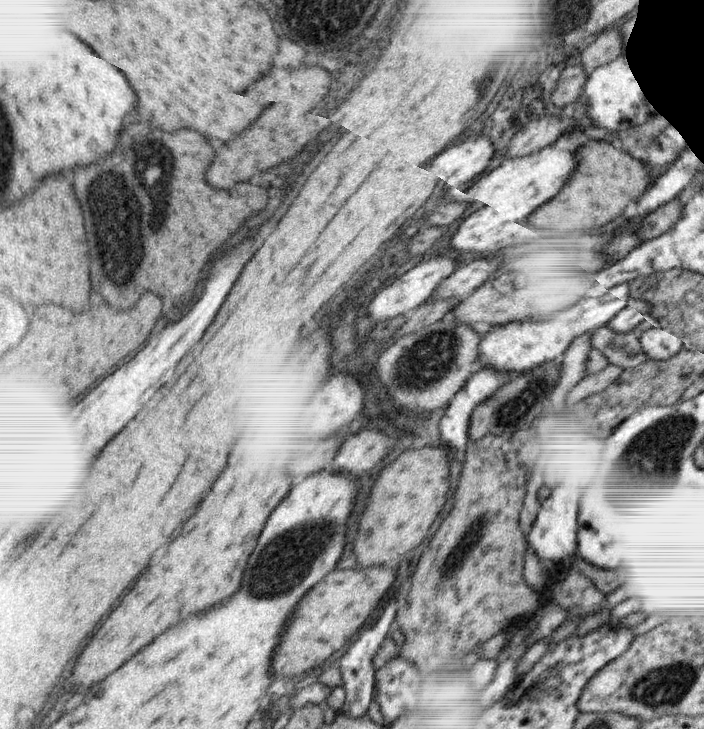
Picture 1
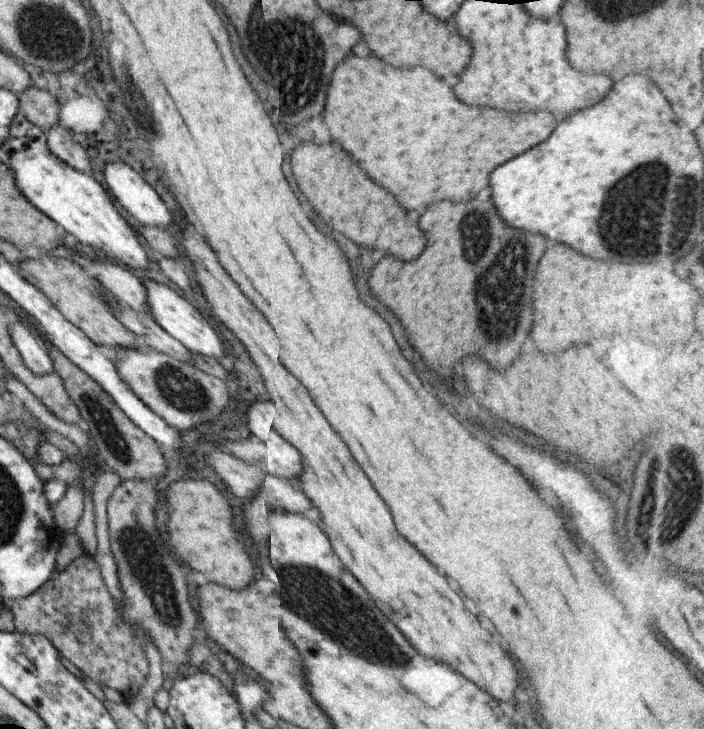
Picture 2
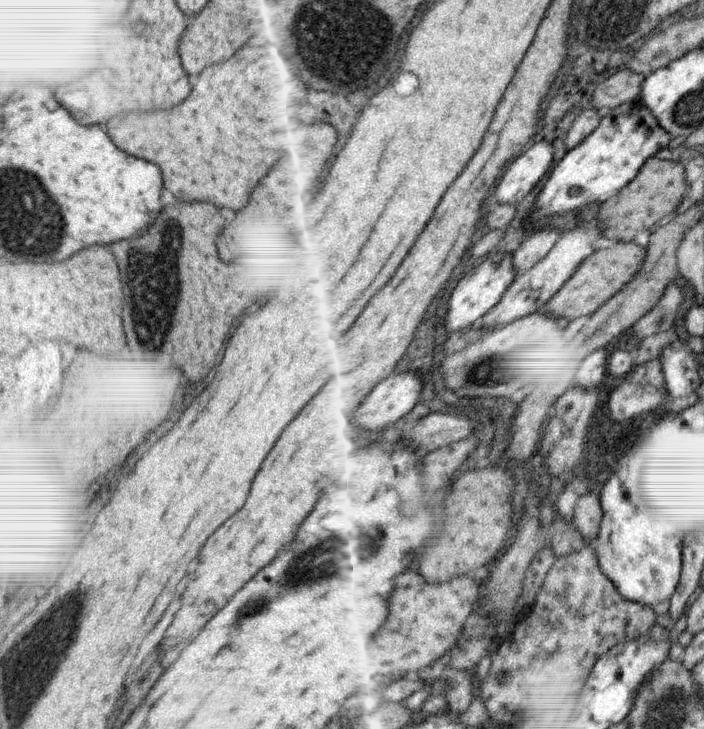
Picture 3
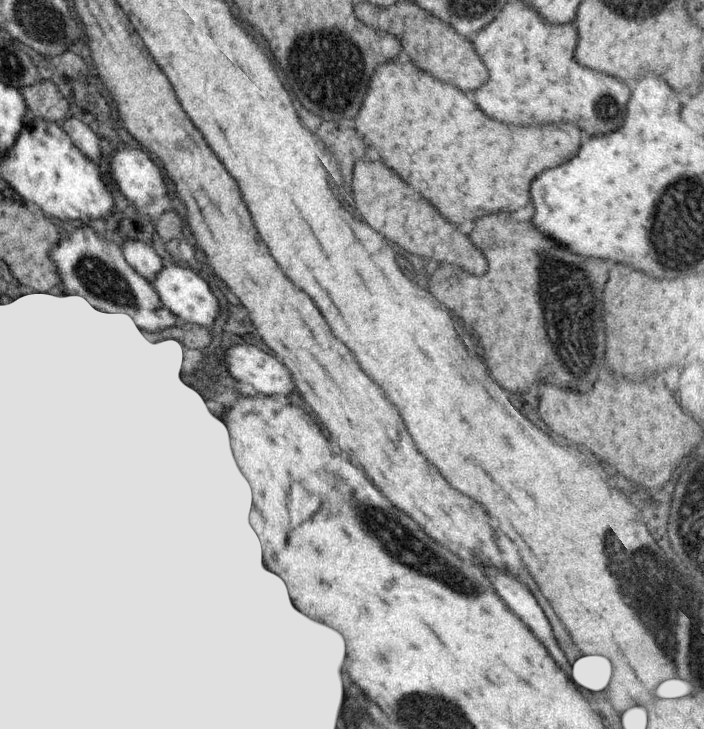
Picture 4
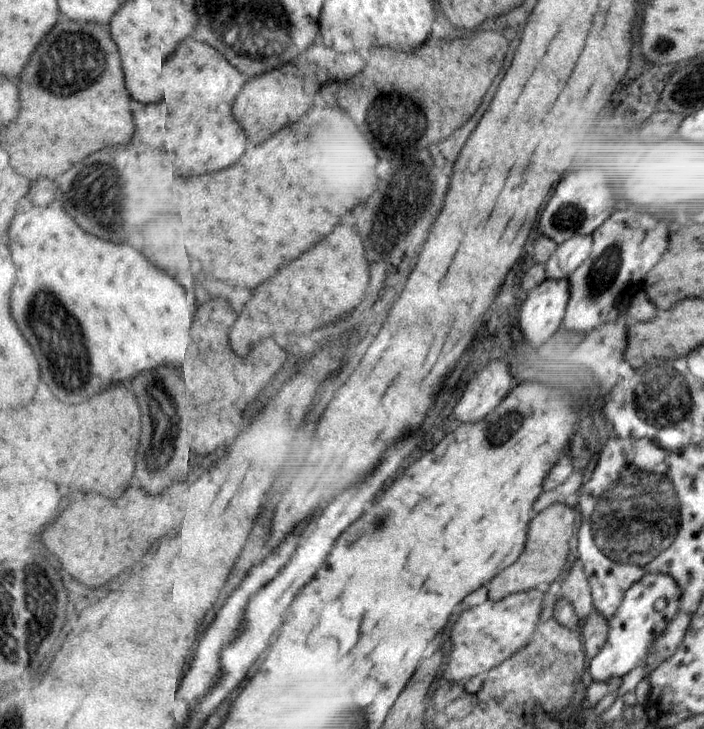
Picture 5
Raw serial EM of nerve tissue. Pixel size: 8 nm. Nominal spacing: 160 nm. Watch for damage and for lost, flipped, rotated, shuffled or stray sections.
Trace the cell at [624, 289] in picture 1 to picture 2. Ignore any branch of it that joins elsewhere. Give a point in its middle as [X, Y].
[33, 359]

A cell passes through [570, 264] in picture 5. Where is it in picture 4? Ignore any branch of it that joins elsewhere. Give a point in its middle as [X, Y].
[143, 259]

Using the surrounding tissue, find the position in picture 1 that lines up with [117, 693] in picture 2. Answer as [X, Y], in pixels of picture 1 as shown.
[487, 676]

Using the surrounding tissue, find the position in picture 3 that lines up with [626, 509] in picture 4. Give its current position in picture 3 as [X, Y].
[99, 530]

